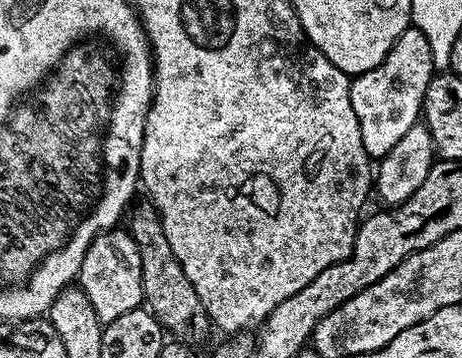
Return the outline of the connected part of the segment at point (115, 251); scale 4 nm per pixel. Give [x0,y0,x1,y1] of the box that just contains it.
[76,227,143,322]

